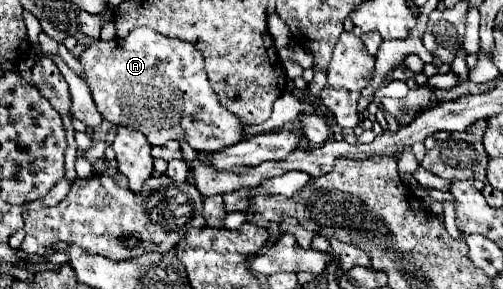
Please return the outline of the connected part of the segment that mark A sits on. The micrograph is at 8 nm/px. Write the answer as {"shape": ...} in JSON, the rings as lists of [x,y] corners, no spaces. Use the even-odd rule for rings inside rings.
{"shape":[[[134,28],[126,38],[118,40],[98,40],[88,50],[82,52],[80,64],[84,68],[86,82],[94,96],[98,112],[116,126],[126,126],[142,132],[150,144],[166,144],[168,140],[186,140],[198,152],[218,152],[232,144],[248,138],[244,134],[246,124],[242,124],[232,112],[228,112],[220,102],[216,92],[206,80],[202,54],[188,42],[166,38],[152,28]]]}

